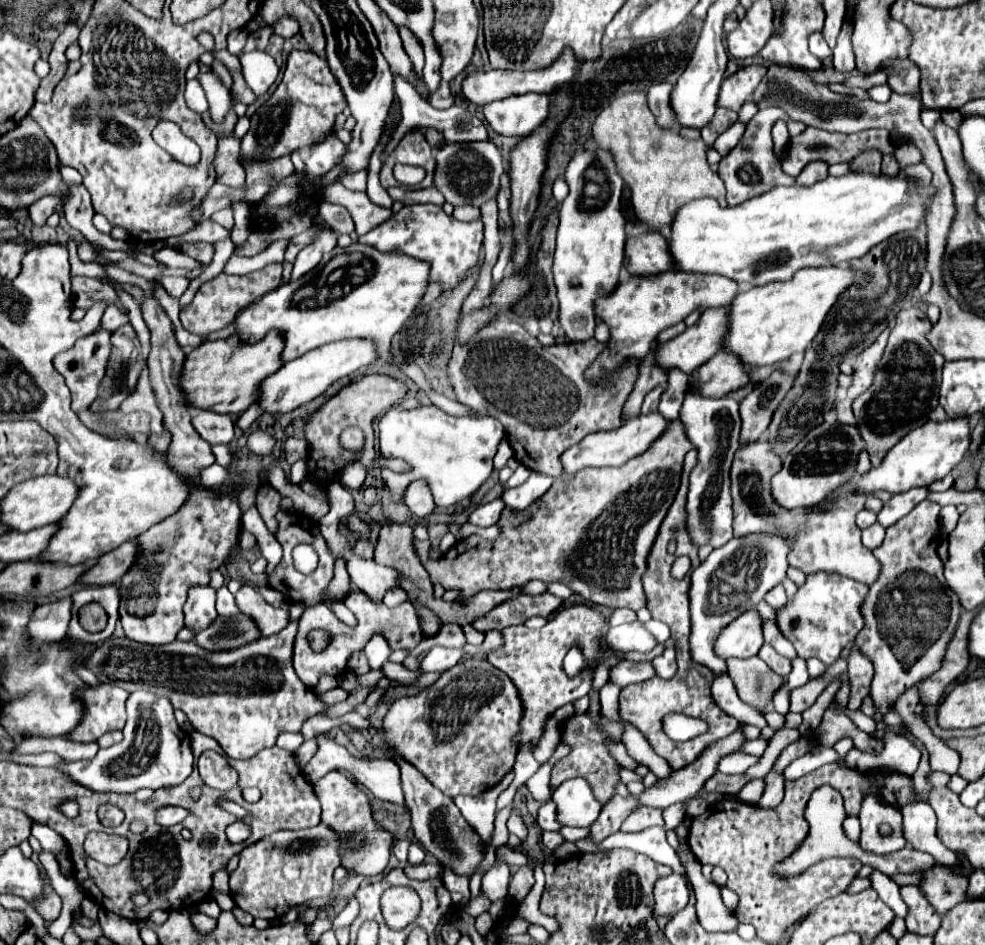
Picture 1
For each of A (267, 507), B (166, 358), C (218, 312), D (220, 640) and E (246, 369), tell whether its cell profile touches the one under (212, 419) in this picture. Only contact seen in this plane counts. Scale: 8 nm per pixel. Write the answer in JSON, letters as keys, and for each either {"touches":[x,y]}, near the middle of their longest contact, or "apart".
{"A":"apart","B":{"touches":[195,429]},"C":"apart","D":"apart","E":{"touches":[209,409]}}

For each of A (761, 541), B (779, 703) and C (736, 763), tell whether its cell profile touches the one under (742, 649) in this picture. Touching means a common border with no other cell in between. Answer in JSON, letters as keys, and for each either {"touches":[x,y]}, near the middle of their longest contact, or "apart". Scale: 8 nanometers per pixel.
{"A":{"touches":[722,630]},"B":"apart","C":"apart"}

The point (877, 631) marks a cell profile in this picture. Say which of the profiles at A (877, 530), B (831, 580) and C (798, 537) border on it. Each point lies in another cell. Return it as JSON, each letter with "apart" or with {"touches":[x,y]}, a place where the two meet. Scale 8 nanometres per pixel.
{"A":{"touches":[881,542]},"B":{"touches":[863,615]},"C":{"touches":[879,565]}}

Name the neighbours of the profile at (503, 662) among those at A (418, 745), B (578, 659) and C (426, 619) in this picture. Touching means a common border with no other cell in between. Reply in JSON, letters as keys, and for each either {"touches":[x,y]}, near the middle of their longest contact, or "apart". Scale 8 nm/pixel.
{"A":{"touches":[516,696]},"B":{"touches":[583,655]},"C":"apart"}

